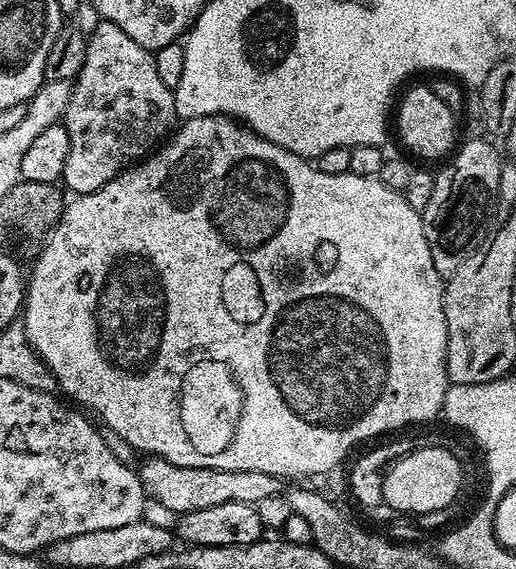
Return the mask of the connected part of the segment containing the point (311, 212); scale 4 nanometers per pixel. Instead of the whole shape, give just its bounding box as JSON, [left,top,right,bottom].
[21,114,449,480]

